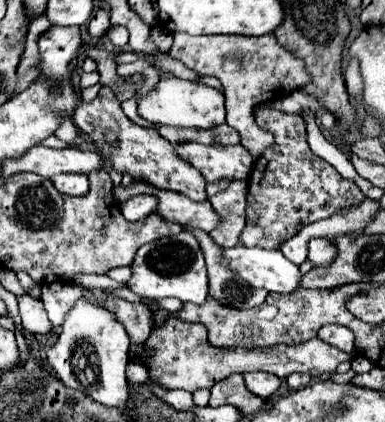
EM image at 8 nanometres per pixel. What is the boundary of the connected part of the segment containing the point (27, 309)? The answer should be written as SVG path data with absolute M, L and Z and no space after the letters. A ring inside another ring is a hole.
M28 294L18 296L18 310L22 318L22 326L30 334L46 334L52 330L52 324L46 316L42 300L34 300Z

